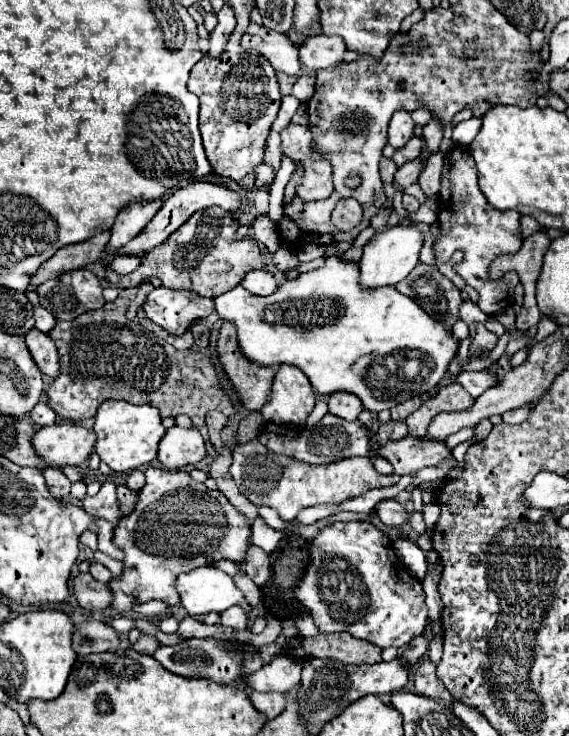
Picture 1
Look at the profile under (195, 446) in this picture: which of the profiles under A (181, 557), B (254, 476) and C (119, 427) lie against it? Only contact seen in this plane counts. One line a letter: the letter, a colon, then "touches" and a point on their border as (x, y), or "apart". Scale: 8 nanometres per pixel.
A: touches (171, 469)
B: apart
C: touches (158, 444)

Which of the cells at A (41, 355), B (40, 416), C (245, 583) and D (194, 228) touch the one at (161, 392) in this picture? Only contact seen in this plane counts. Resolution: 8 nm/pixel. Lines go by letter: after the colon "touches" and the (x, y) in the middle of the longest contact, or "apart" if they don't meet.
A: touches (58, 355)
B: touches (51, 408)
C: apart
D: touches (127, 287)

